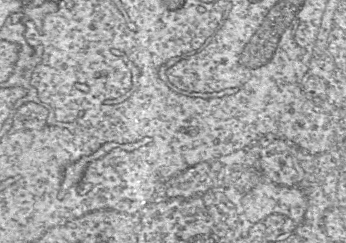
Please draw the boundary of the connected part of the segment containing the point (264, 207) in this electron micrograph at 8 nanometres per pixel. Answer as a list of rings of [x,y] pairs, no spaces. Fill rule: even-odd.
[[[263,179],[242,196],[241,204],[252,225],[263,222],[271,214],[288,216],[299,225],[304,220],[308,195],[299,187],[286,187]]]

